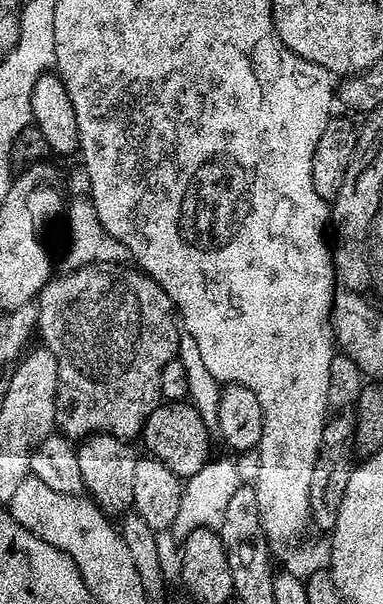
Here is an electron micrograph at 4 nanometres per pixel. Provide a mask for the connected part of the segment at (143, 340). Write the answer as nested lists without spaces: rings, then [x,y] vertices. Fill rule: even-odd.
[[[85,266],[52,276],[38,293],[37,335],[56,359],[56,426],[70,440],[107,433],[121,440],[142,434],[145,420],[162,402],[159,386],[163,367],[176,358],[181,334],[173,301],[160,284],[144,272],[119,271],[110,266]]]

